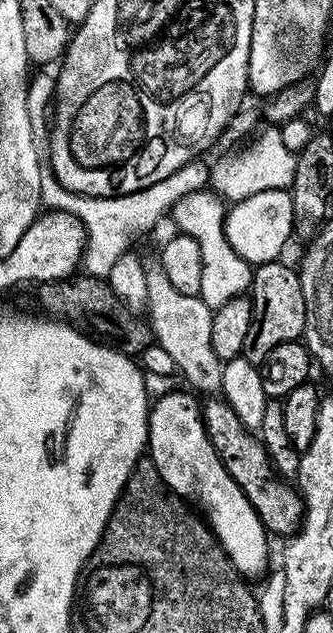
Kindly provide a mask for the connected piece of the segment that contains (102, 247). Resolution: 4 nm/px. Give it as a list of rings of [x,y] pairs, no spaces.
[[[198,158],[168,175],[154,186],[121,196],[83,196],[69,191],[55,178],[49,165],[41,168],[42,205],[50,211],[61,210],[76,216],[85,229],[85,248],[82,269],[86,275],[106,278],[119,258],[128,253],[135,235],[149,231],[174,205],[187,194],[202,191],[209,184],[211,166],[205,159]]]

